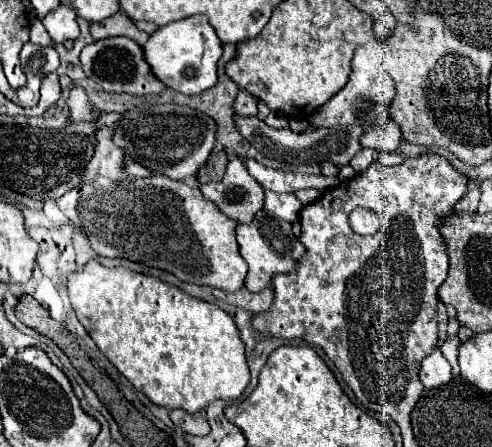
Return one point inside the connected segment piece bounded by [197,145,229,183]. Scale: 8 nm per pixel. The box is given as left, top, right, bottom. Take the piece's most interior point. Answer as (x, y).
(217, 161)

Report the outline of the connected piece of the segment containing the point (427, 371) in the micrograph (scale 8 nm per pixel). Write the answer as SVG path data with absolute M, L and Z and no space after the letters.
M435 349L429 357L425 357L421 361L419 379L425 385L425 389L435 389L435 387L447 385L451 381L451 377L453 377L451 375L451 365L439 349Z

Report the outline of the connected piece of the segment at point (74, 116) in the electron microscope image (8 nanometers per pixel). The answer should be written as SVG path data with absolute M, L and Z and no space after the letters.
M73 87L67 99L67 105L71 109L71 123L79 123L79 121L93 121L97 119L97 113L91 111L87 95L81 87Z

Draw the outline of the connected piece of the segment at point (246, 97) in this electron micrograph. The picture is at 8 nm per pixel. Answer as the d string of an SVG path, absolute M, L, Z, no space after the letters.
M239 91L239 93L237 93L237 99L235 99L235 103L233 103L233 109L235 109L235 113L245 115L245 117L257 115L257 103L255 103L255 97L249 95L247 91Z

